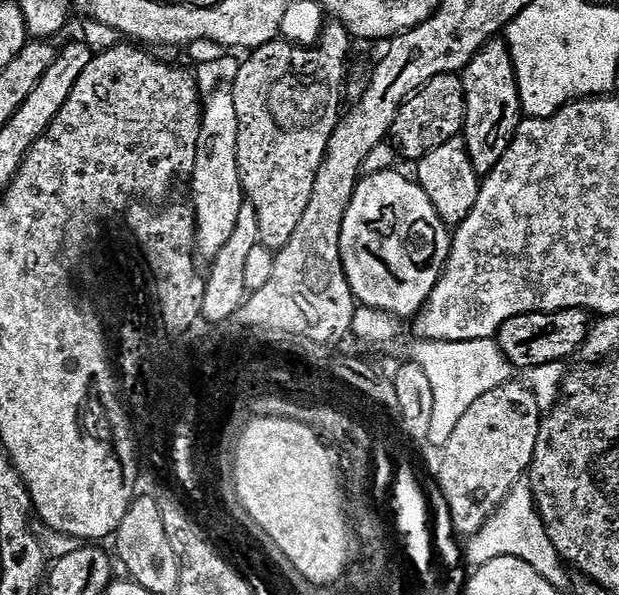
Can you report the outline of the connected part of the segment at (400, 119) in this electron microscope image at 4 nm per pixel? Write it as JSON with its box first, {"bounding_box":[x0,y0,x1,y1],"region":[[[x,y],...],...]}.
{"bounding_box":[391,74,465,164],"region":[[[440,74],[412,96],[406,98],[401,111],[395,116],[391,142],[402,159],[410,158],[416,164],[427,152],[447,144],[465,128],[465,93],[461,74]]]}

